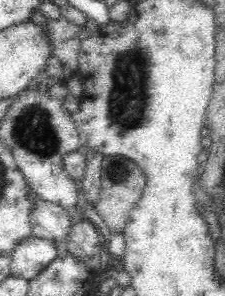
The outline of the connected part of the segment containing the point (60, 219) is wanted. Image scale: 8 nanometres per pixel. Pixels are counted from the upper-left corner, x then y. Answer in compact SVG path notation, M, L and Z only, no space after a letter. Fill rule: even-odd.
M28 190L27 197L33 206L29 215L32 235L53 241L61 248L78 213L38 198L31 190Z

